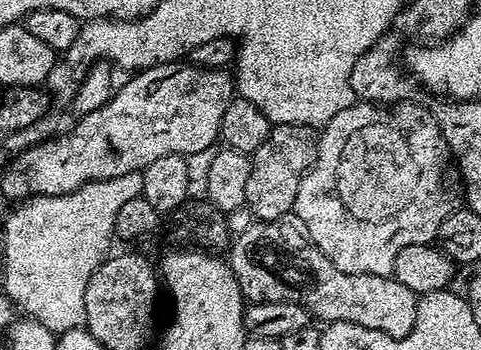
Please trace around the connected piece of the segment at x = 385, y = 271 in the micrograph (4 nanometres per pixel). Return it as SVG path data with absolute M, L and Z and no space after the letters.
M354 103L347 107L347 111L339 111L335 119L331 119L323 127L317 142L317 158L313 166L305 172L304 179L299 183L299 195L293 204L293 213L299 219L303 219L303 227L307 227L307 235L315 239L319 251L339 267L339 271L347 271L351 275L379 275L390 276L395 267L395 255L403 251L403 247L412 245L428 245L436 238L439 227L447 215L451 215L458 209L463 201L463 186L461 173L457 169L457 163L453 160L453 152L447 147L447 139L443 139L443 131L439 127L436 116L429 113L421 105L409 105L401 103L396 107L382 107L368 103Z

